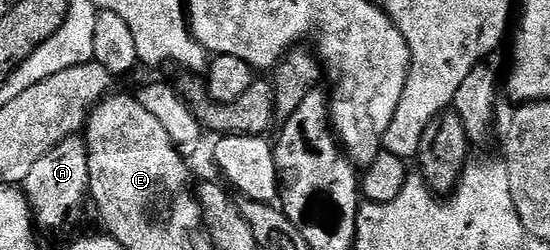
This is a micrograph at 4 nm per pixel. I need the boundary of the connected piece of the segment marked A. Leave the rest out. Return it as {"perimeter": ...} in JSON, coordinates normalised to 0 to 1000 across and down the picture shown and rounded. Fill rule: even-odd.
{"perimeter":[[[149,536],[127,540],[115,564],[104,564],[82,628],[67,640],[67,660],[53,676],[53,708],[45,720],[58,832],[67,848],[73,896],[85,908],[115,908],[136,844],[153,808],[160,808],[165,776],[162,724],[162,596],[158,560]],[[78,888],[78,892],[76,892]]]}

